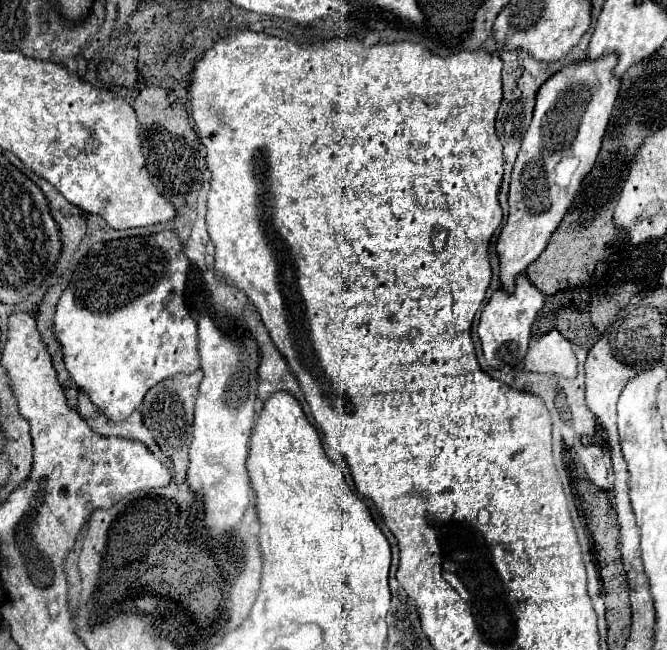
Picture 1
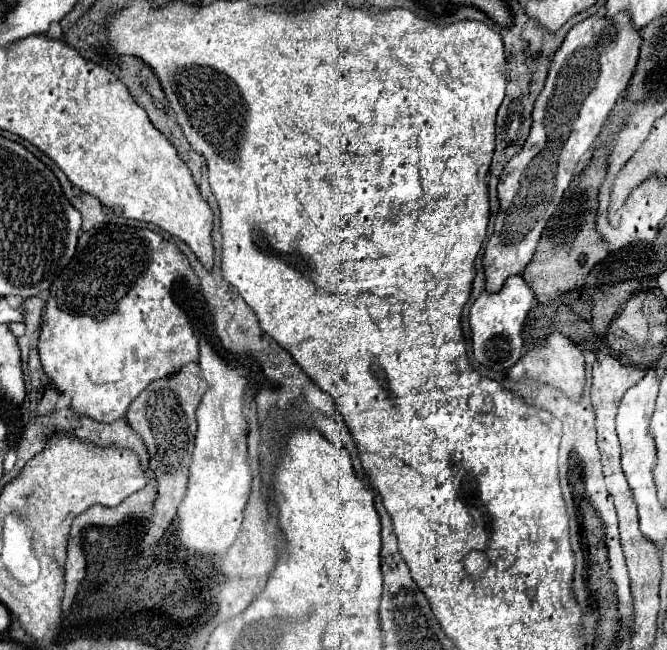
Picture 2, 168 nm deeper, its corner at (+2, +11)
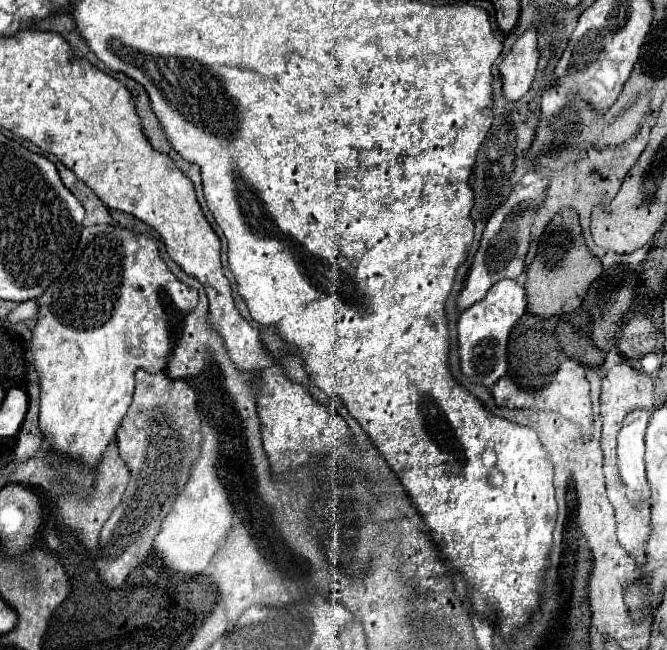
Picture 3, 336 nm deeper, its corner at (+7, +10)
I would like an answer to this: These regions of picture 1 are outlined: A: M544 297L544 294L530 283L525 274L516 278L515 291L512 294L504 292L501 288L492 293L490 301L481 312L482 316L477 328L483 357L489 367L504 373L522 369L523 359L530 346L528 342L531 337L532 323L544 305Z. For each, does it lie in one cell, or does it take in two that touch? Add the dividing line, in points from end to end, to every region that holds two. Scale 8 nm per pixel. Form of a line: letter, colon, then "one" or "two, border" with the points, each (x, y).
A: one

